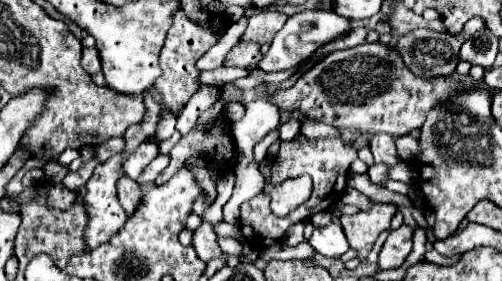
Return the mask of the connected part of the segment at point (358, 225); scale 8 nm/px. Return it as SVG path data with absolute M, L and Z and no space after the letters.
M374 204L366 212L356 212L352 216L342 216L342 228L348 238L350 248L358 254L360 260L366 260L366 256L372 250L372 244L376 242L378 234L386 228L390 228L390 220L396 214L396 206L392 204Z

